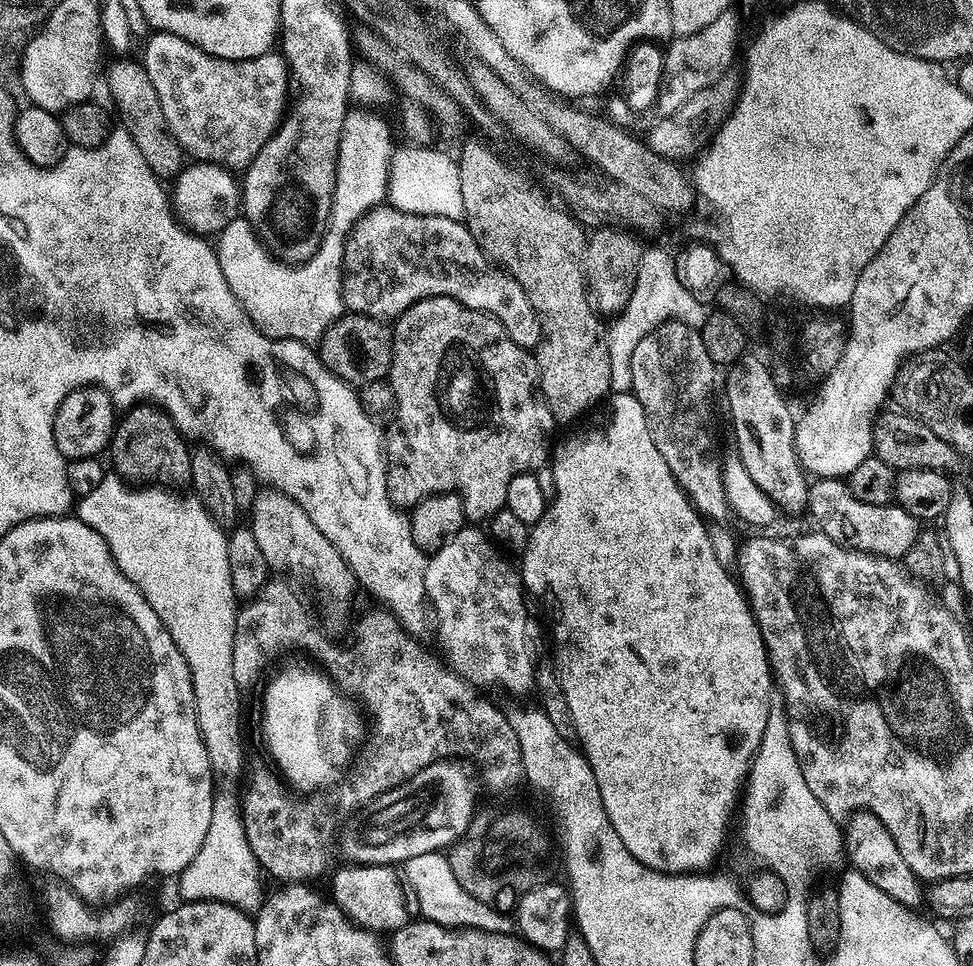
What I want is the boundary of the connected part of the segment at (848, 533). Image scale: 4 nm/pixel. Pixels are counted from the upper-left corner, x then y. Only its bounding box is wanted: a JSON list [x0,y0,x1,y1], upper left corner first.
[807,478,918,558]

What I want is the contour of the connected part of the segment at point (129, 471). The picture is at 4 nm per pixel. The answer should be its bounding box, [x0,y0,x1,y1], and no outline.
[110,402,190,486]

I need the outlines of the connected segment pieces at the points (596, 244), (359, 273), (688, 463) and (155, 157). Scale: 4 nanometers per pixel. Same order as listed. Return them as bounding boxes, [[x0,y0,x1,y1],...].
[[584,226,641,314],[341,206,542,349],[630,320,730,521],[108,63,186,182]]

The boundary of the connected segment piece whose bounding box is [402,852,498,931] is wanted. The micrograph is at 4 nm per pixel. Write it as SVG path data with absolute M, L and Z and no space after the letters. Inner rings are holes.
M441 852L430 854L418 854L415 858L405 860L402 865L405 881L409 882L414 890L416 902L420 910L419 915L423 919L432 920L435 924L453 930L465 928L478 928L485 931L488 920L494 919L498 914L485 903L479 902L472 894L467 894L454 878L453 872L448 870L447 855ZM430 873L434 876L430 877Z

